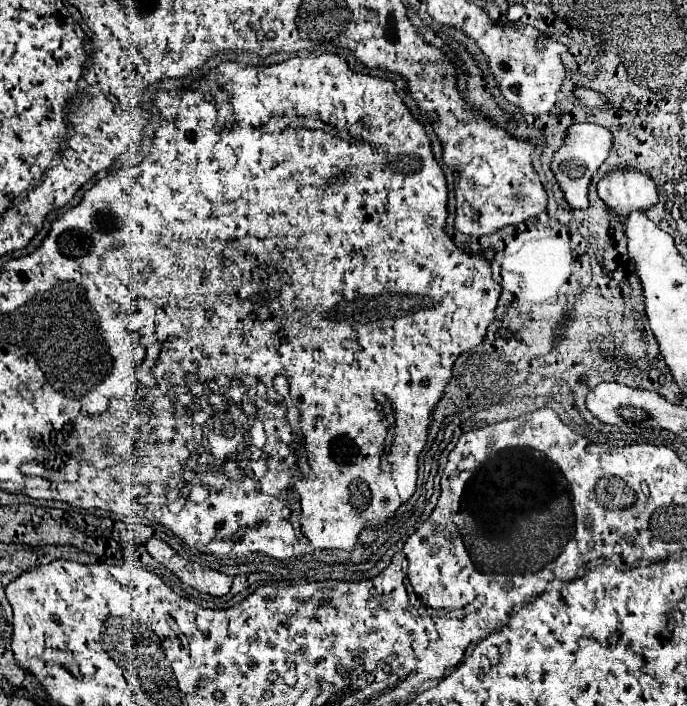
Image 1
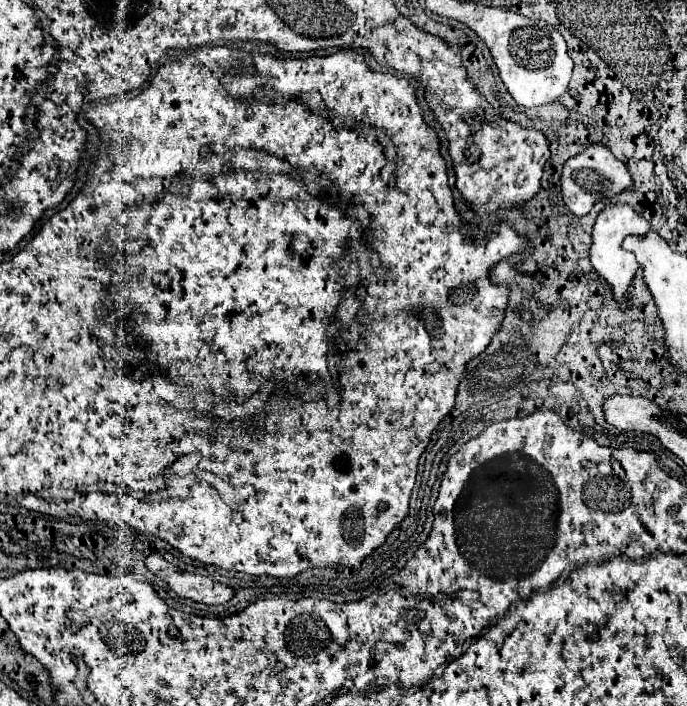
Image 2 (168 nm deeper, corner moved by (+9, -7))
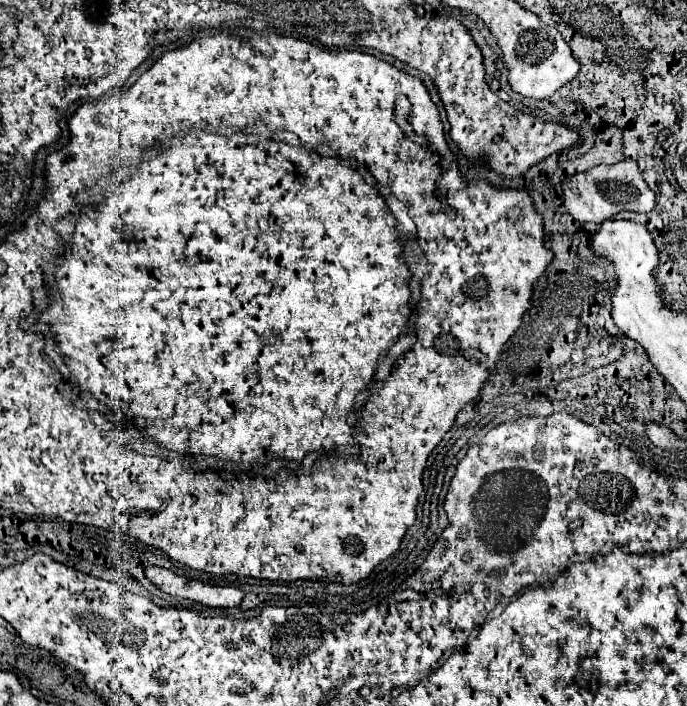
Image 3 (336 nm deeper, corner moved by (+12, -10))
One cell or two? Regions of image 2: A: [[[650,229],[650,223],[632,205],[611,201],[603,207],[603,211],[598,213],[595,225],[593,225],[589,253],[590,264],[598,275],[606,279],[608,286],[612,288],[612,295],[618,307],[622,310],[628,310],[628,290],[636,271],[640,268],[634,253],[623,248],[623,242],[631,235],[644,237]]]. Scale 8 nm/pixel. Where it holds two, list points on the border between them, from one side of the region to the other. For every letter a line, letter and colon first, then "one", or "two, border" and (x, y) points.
A: one

